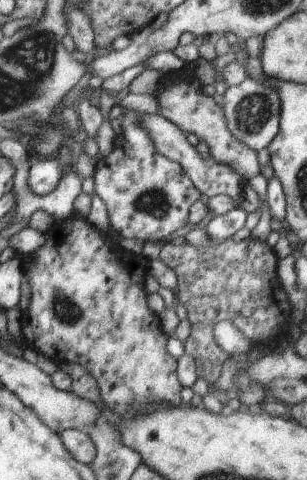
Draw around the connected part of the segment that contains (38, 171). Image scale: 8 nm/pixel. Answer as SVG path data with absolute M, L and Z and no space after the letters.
M62 147L50 157L38 158L27 171L27 187L32 194L41 197L49 193L56 186L64 166L70 165L71 171L74 170L68 154L67 149Z

